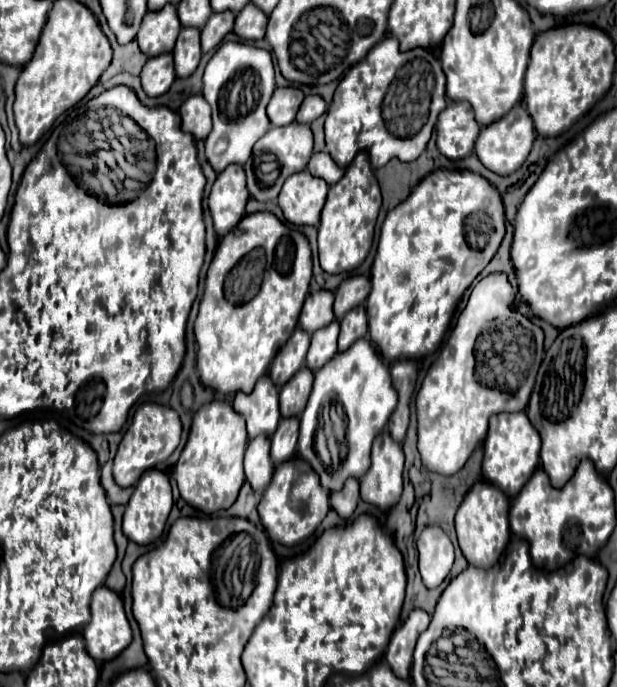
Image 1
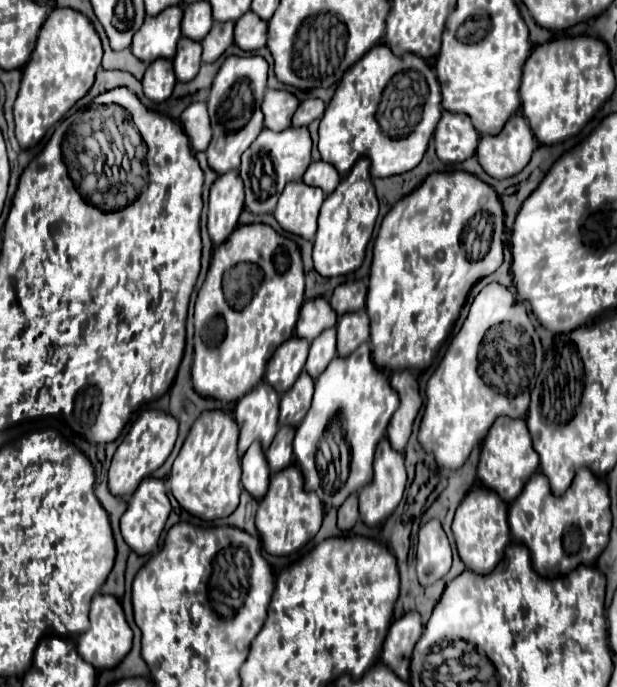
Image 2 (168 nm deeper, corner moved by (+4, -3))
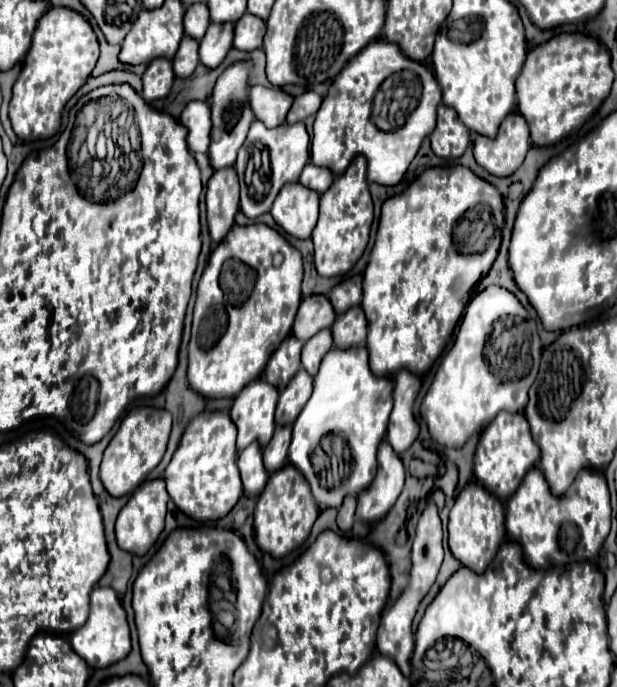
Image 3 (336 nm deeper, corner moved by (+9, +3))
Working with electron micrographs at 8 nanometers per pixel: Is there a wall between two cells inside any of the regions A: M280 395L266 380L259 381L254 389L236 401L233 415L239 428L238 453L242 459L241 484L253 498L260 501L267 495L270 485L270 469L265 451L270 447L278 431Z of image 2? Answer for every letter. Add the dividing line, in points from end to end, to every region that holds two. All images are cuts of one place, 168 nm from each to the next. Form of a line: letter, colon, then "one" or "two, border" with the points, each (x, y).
A: two, border (264, 452), (256, 440), (241, 456)

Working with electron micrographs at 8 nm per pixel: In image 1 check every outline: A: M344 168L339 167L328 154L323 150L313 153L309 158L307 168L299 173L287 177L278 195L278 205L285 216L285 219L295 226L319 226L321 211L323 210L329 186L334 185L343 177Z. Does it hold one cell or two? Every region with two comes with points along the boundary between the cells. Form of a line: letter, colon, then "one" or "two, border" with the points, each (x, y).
A: two, border (306, 170), (322, 178), (329, 185)

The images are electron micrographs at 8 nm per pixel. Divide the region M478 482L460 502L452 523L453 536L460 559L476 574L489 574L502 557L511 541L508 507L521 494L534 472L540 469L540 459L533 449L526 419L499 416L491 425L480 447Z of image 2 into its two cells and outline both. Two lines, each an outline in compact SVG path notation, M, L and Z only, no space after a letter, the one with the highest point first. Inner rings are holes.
M506 415L497 417L480 447L478 464L479 484L497 493L508 506L515 501L531 475L540 469L540 459L533 449L526 419L513 419Z
M481 485L472 487L463 497L452 521L452 531L458 555L468 570L480 575L489 574L504 557L506 546L511 541L508 507L497 493Z

